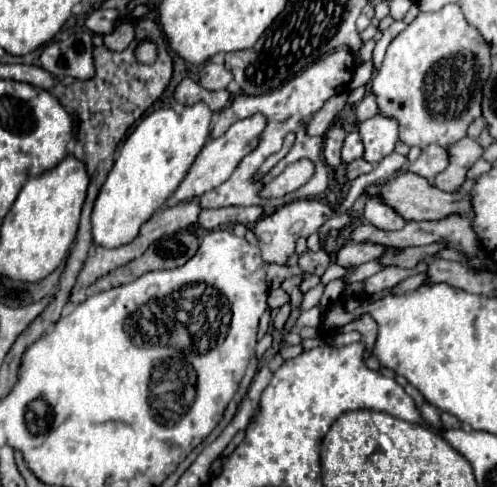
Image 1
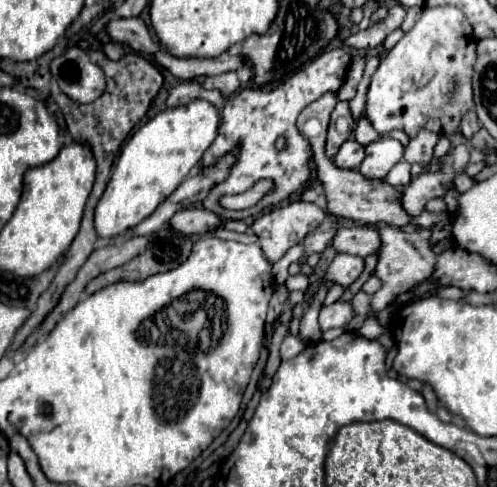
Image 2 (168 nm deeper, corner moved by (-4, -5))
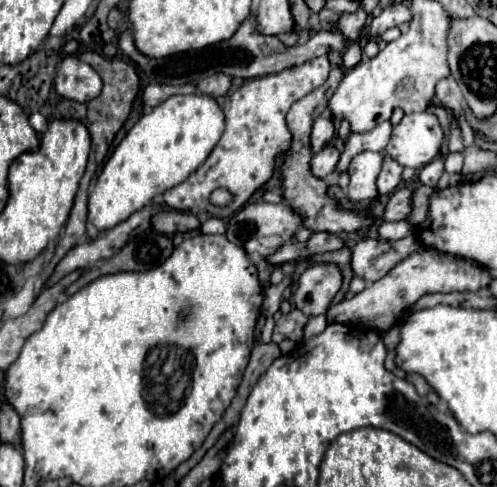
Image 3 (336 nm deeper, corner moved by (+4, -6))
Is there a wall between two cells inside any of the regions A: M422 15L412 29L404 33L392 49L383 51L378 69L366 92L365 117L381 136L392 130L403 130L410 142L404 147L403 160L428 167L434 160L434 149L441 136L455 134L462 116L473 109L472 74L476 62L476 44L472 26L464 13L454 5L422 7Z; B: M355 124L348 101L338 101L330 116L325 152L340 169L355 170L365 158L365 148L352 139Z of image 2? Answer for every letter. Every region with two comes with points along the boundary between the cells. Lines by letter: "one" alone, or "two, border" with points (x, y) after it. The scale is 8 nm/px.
A: two, border (440, 136), (437, 132), (422, 127), (410, 138)
B: two, border (351, 139), (347, 139), (337, 149), (331, 159)

